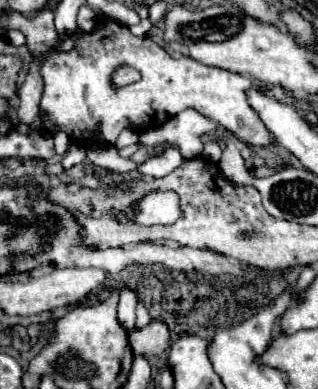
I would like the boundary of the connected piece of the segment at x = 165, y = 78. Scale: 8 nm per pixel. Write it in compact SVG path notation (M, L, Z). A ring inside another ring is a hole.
M104 16L92 32L76 32L70 52L52 48L48 54L42 54L40 76L44 78L44 92L40 98L42 128L50 134L66 132L82 148L98 144L114 146L124 128L134 132L158 128L186 108L194 108L202 116L218 122L248 146L270 148L274 144L272 134L268 134L256 110L248 106L246 92L256 86L252 78L210 68L186 56L174 58L148 36L134 36L128 26L114 18ZM122 64L140 70L142 78L134 84L116 88L112 84L112 74Z

